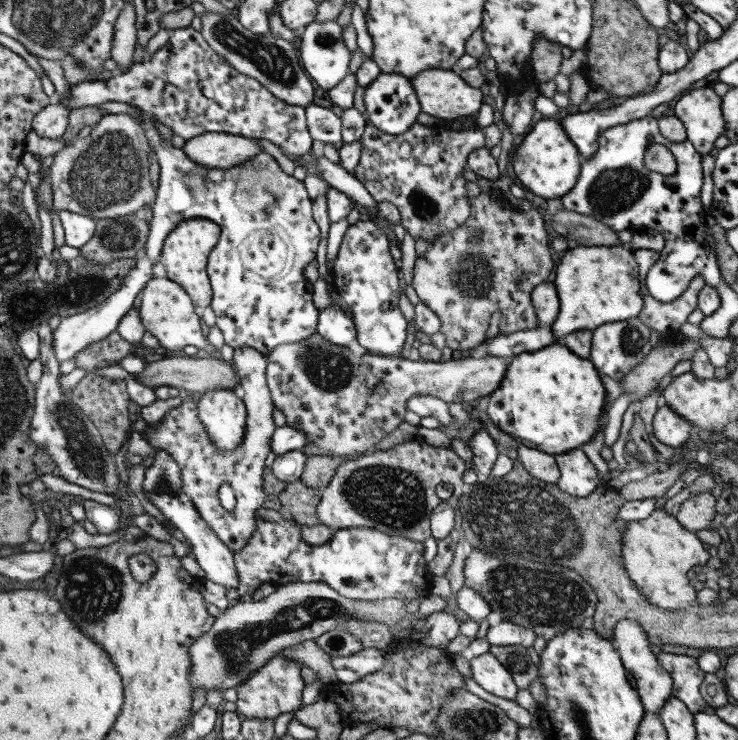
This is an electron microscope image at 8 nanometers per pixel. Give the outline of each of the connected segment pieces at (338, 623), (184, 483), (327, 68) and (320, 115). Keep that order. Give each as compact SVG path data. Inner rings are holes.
M322 583L285 584L257 602L233 600L230 607L214 618L211 628L189 648L191 692L197 687L204 690L236 688L275 657L279 650L304 641L314 641L329 630L343 629L350 619L380 623L387 626L395 640L405 639L407 633L397 625L405 614L405 604L409 602L404 598L372 602L349 600Z
M241 346L233 349L231 364L236 369L238 392L246 407L245 432L239 445L229 451L217 451L217 447L209 441L209 435L203 432L203 425L197 417L196 403L191 400L181 401L162 414L158 421L146 426L143 435L151 448L159 448L173 456L181 474L181 492L189 496L193 508L199 512L203 523L209 526L214 535L230 551L237 552L255 532L255 512L265 502L262 469L270 451L271 434L276 427L271 419L274 406L266 383L267 357L251 347ZM225 482L231 485L235 495L235 508L232 512L225 512L217 498L217 491L221 483Z
M333 19L327 21L313 20L299 31L299 43L296 50L300 63L309 74L309 78L326 92L335 84L339 84L345 78L348 70L349 50L343 43L341 29L341 26Z
M315 104L304 109L304 118L309 137L319 143L342 142L340 116Z

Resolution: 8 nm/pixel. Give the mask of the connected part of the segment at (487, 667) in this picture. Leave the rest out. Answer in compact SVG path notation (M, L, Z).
M487 651L477 658L469 660L469 669L471 678L485 692L505 698L505 700L515 700L517 688L511 674L493 657L493 654Z

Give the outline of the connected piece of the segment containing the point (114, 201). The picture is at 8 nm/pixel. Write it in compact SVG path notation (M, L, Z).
M104 114L88 136L65 145L48 160L53 209L96 220L129 215L151 205L155 190L149 179L149 148L144 131L135 127L131 117Z

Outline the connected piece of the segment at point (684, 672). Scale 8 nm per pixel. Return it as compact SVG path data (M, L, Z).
M661 653L656 659L671 677L672 696L678 698L692 715L713 711L699 694L699 684L703 680L704 672L699 669L695 658Z

